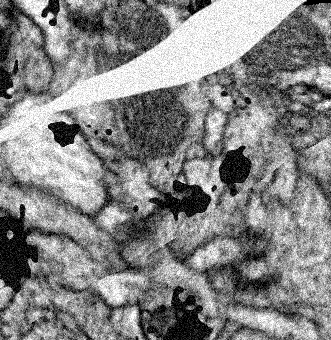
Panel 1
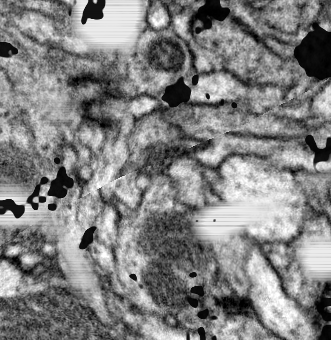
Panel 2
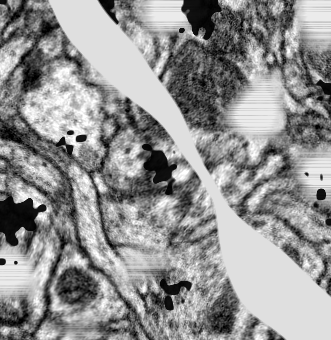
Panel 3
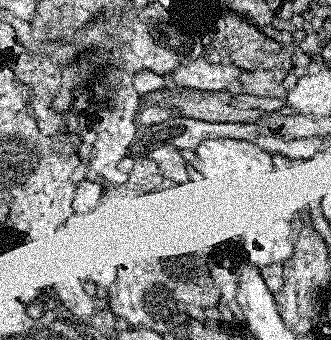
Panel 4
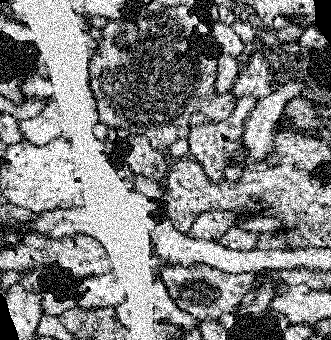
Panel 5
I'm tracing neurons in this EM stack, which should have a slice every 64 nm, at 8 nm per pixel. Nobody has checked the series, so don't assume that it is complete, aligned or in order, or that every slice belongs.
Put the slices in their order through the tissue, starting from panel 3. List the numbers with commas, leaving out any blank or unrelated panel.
3, 5, 1, 2, 4

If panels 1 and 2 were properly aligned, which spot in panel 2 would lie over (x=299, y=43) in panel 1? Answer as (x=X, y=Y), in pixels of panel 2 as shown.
(x=34, y=330)

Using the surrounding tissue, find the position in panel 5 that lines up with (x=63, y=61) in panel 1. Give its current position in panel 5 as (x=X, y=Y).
(x=38, y=114)

